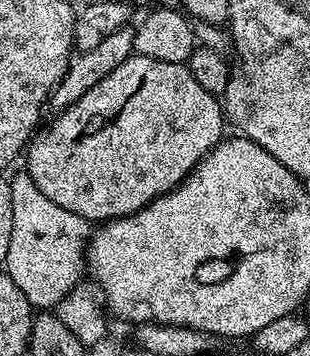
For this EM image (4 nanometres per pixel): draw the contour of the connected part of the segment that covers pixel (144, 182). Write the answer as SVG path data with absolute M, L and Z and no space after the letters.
M138 54L123 60L115 72L103 76L95 88L83 92L75 104L56 117L46 130L41 128L34 133L27 147L27 172L47 200L67 208L67 212L75 212L75 216L90 224L134 214L151 200L175 189L195 164L216 148L223 137L221 129L227 126L218 95L202 88L191 76L188 65L167 64Z

